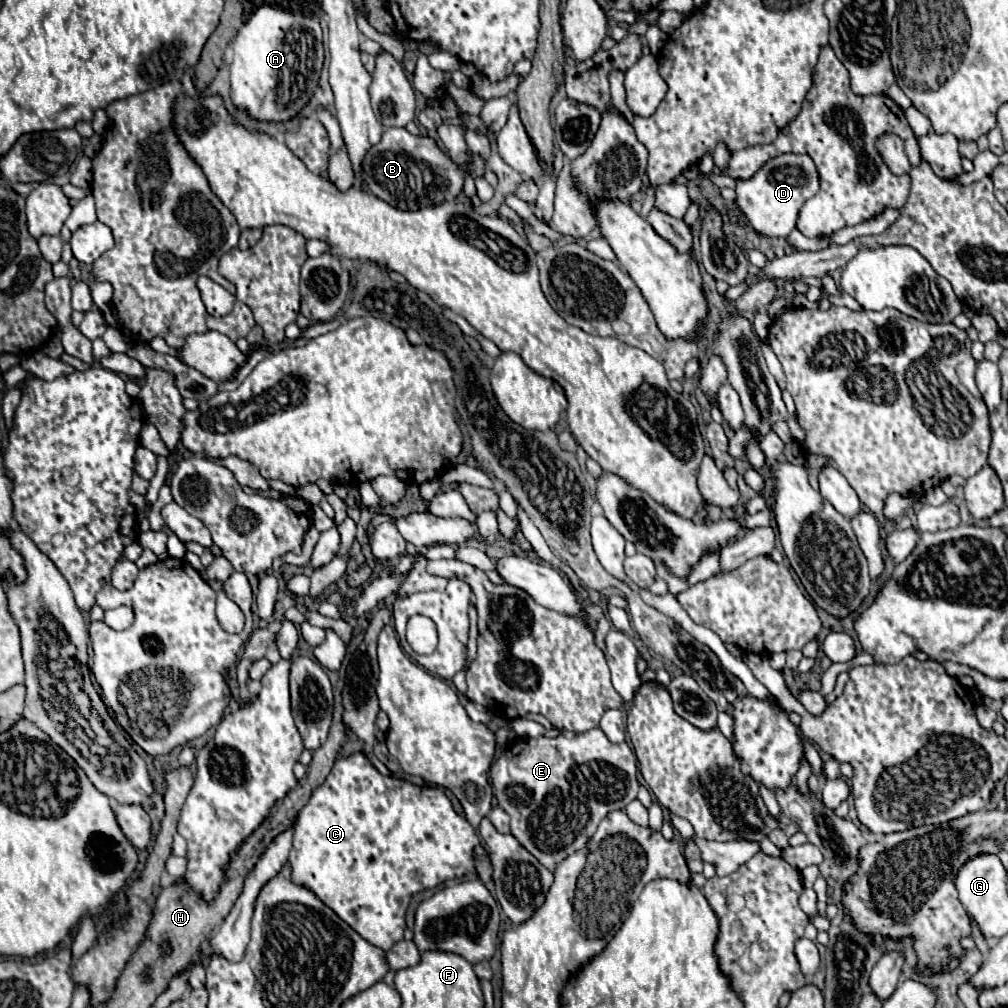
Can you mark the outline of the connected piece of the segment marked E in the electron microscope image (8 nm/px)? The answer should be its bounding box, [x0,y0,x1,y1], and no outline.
[491,728,639,872]

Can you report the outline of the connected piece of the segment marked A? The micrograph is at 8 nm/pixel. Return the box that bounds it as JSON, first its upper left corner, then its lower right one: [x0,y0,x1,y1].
[231,6,323,122]

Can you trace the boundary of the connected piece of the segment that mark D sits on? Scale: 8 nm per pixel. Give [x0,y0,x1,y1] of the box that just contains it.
[735,154,819,238]

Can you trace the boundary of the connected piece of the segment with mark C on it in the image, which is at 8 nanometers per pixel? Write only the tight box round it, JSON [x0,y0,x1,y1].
[289,752,477,950]

